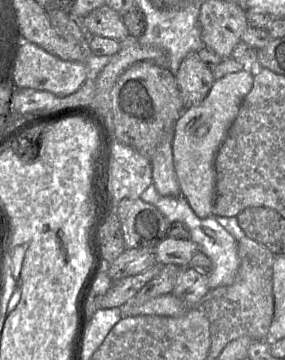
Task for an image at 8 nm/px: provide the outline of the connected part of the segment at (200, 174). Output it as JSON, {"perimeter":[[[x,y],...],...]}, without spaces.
{"perimeter":[[[245,67],[215,80],[205,99],[199,105],[184,109],[174,126],[173,165],[181,195],[201,219],[212,216],[216,197],[215,158],[244,98],[253,87],[253,76],[254,70]]]}

